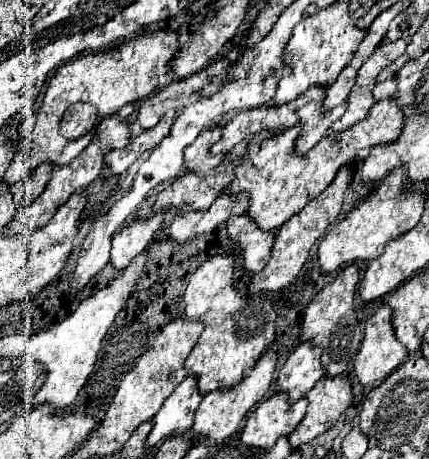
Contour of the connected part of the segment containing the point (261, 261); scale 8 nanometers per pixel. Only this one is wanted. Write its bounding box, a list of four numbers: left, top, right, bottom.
[227,213,277,273]

